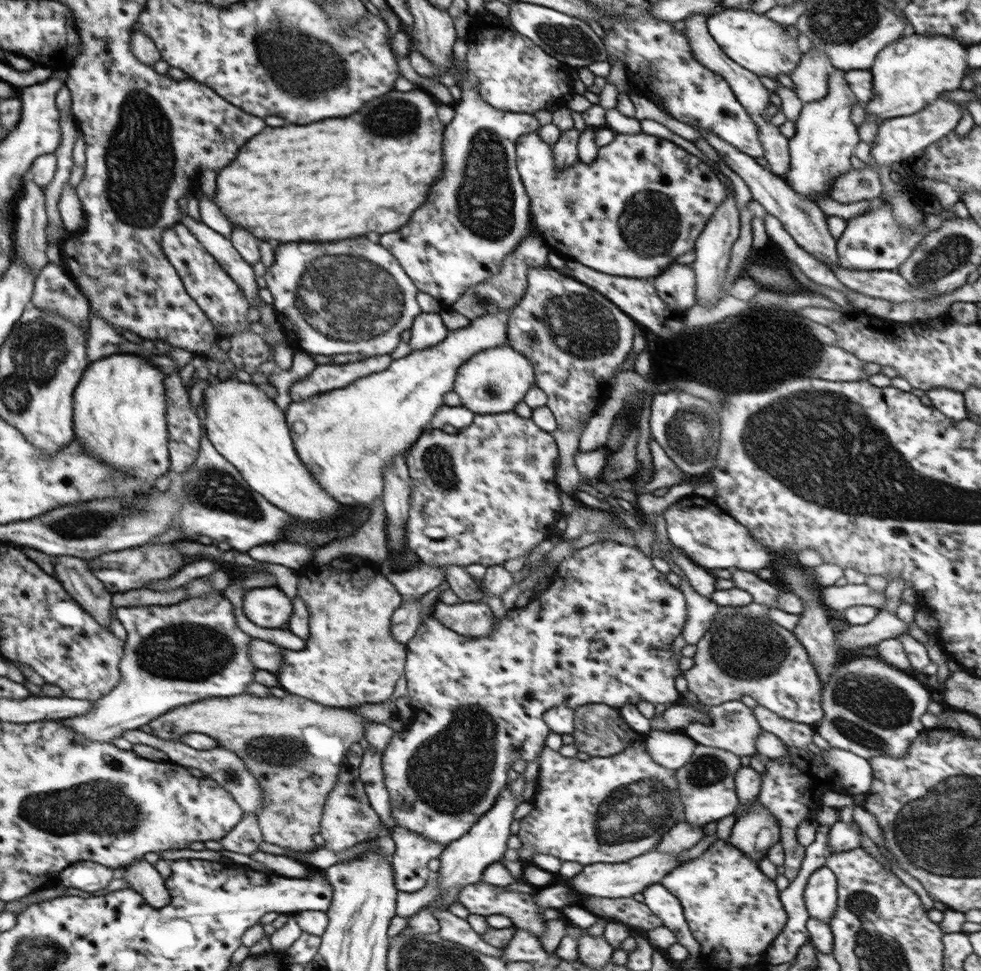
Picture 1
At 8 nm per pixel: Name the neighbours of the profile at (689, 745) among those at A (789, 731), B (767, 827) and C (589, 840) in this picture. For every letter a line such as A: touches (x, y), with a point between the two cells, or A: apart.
A: apart
B: apart
C: touches (653, 758)

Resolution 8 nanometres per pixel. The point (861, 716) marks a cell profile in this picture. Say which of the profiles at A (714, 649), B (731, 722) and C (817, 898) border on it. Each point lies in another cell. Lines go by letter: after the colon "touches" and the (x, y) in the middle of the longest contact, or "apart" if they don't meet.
A: touches (820, 702)
B: apart
C: apart

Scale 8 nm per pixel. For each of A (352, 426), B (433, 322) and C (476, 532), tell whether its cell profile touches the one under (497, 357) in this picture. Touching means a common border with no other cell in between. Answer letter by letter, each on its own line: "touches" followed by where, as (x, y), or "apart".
A: touches (467, 361)
B: apart
C: touches (493, 413)

